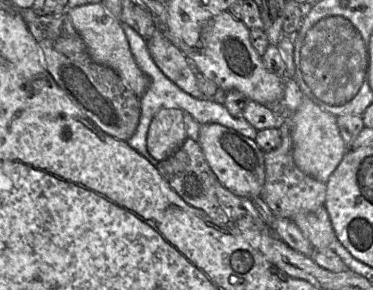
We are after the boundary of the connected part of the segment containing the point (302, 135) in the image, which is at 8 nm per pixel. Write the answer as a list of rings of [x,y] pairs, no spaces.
[[[303,96],[292,115],[292,155],[301,172],[326,183],[348,151],[337,126],[337,117],[322,110],[309,98]]]

